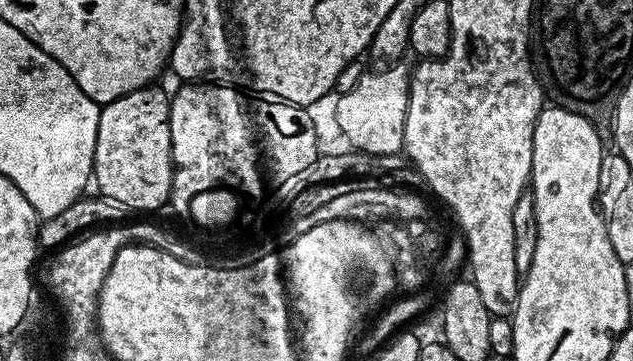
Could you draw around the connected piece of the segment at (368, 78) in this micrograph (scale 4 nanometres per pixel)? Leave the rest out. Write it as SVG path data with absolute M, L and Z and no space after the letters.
M393 61L388 64L384 69L386 71L373 71L370 70L366 73L361 80L355 85L355 89L351 89L351 93L343 93L337 95L335 101L337 101L337 127L345 134L345 139L349 142L350 148L358 151L364 151L367 155L388 155L390 157L396 156L396 151L400 152L405 145L405 126L407 125L407 105L409 104L409 81L411 78L410 64L403 63L405 61Z

